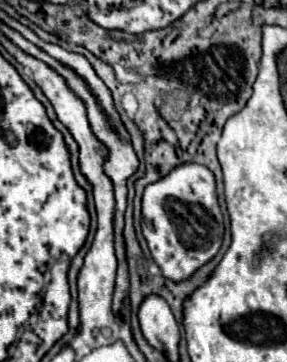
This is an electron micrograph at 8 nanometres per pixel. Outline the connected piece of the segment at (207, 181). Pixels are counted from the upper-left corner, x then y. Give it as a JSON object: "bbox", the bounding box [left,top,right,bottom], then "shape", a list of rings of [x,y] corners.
{"bbox":[142,162,224,282],"shape":[[[186,162],[168,172],[162,180],[144,188],[142,234],[154,262],[168,280],[180,282],[216,256],[224,236],[222,212],[216,200],[216,180],[210,168]]]}

